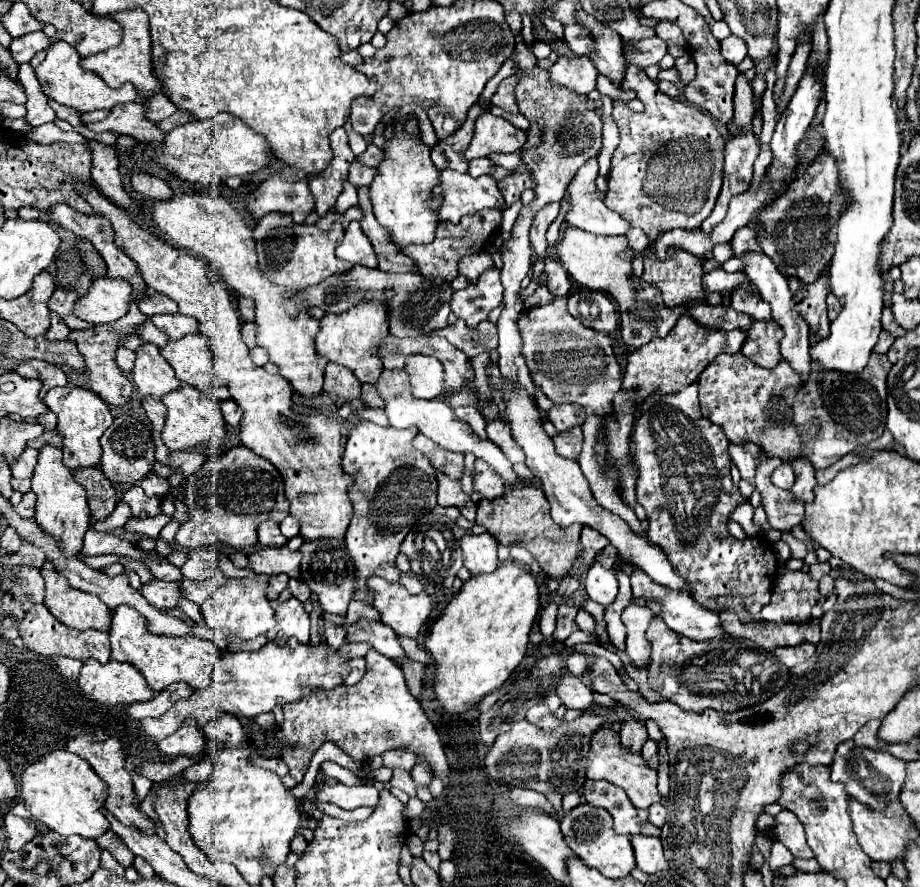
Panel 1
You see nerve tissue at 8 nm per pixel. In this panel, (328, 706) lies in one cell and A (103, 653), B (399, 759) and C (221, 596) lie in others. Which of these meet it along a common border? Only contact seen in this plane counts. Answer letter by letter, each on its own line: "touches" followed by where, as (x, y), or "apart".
A: apart
B: touches (402, 747)
C: apart

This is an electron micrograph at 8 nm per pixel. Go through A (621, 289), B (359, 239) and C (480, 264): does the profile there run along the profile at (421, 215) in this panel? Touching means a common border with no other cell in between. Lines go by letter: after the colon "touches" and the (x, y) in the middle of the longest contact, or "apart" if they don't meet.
A: apart
B: apart
C: apart

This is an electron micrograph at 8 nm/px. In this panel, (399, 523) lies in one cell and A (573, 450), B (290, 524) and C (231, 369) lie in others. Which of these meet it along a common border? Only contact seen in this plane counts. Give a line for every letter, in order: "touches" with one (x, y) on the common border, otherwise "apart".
A: apart
B: apart
C: touches (348, 490)

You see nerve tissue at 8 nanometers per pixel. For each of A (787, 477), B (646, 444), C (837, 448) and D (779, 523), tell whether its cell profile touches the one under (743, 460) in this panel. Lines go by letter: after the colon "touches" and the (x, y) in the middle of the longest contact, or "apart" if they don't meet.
A: apart
B: touches (729, 454)
C: touches (747, 443)
D: touches (756, 469)

